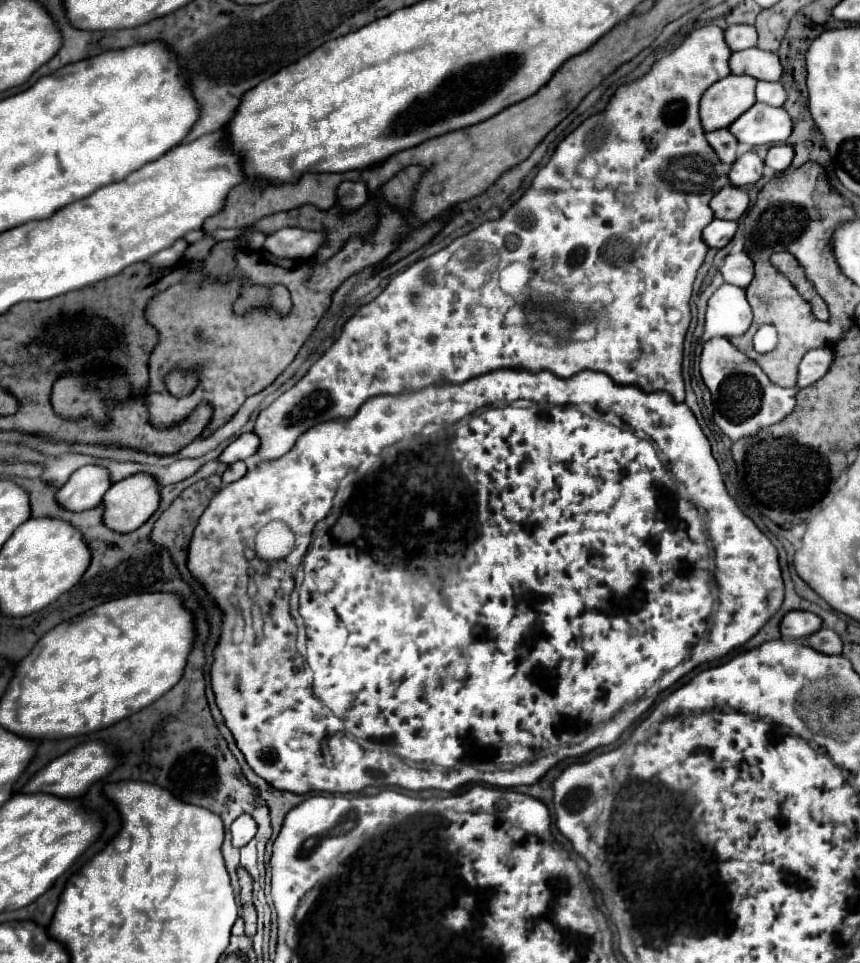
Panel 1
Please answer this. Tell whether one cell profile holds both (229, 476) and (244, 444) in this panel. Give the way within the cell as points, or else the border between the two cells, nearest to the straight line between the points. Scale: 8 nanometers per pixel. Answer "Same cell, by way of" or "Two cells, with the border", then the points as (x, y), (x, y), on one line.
Two cells, with the border (223, 467), (225, 465), (240, 460), (243, 460), (248, 463)

